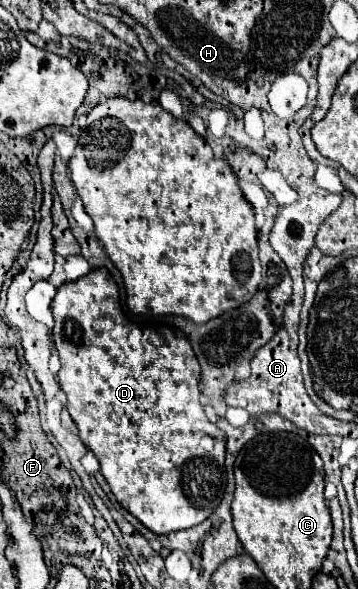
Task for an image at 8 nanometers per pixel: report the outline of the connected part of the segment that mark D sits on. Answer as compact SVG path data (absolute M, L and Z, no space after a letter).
M105 267L91 269L89 275L77 279L77 281L71 281L71 283L63 283L57 289L57 295L51 303L51 313L53 313L53 319L55 319L51 339L53 339L53 345L55 345L55 349L59 353L59 361L61 361L61 369L57 373L57 379L59 379L59 387L67 395L67 411L69 411L71 419L75 421L75 425L79 429L81 441L99 459L101 473L103 473L105 481L109 483L111 493L115 495L117 503L123 509L127 509L133 517L137 517L149 531L159 533L159 535L189 529L189 527L195 527L195 525L203 523L219 507L219 503L223 499L223 493L225 493L225 485L227 485L227 479L225 479L225 443L227 443L227 437L217 425L213 425L207 419L207 415L205 415L205 411L199 403L199 387L197 387L199 363L197 363L197 357L191 349L191 343L187 341L183 331L177 329L177 327L169 327L165 323L155 323L153 329L151 329L151 327L141 327L141 325L129 321L125 317L123 309L121 309L119 287L111 279L111 275Z

